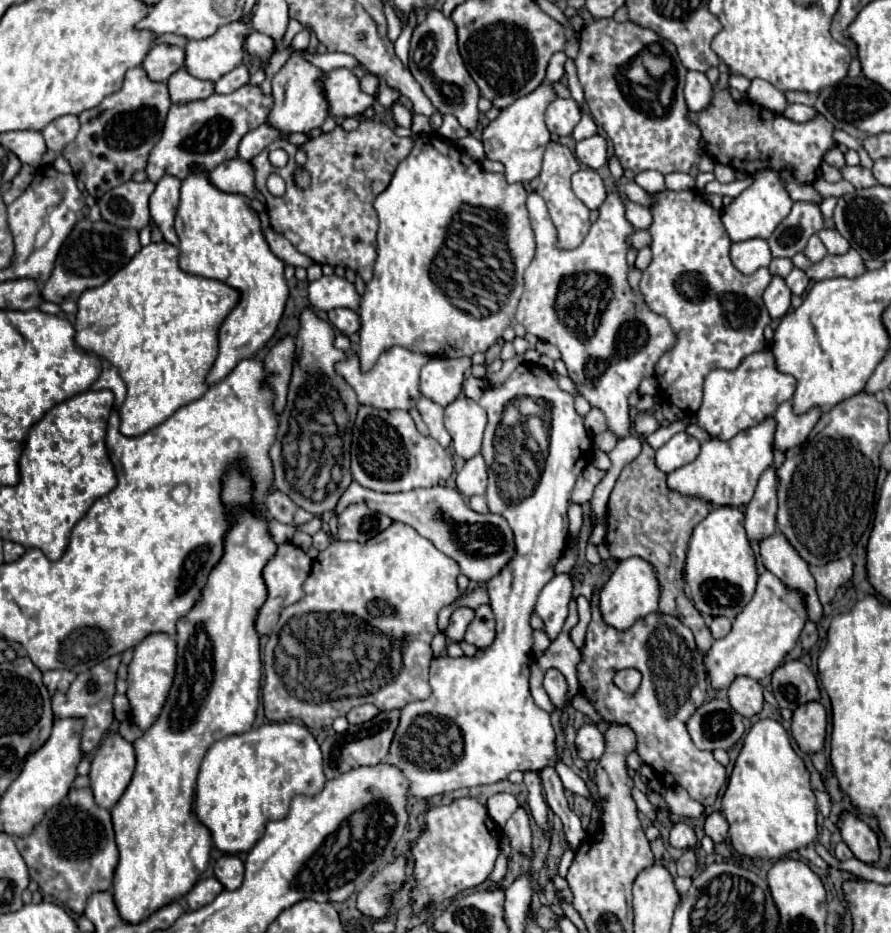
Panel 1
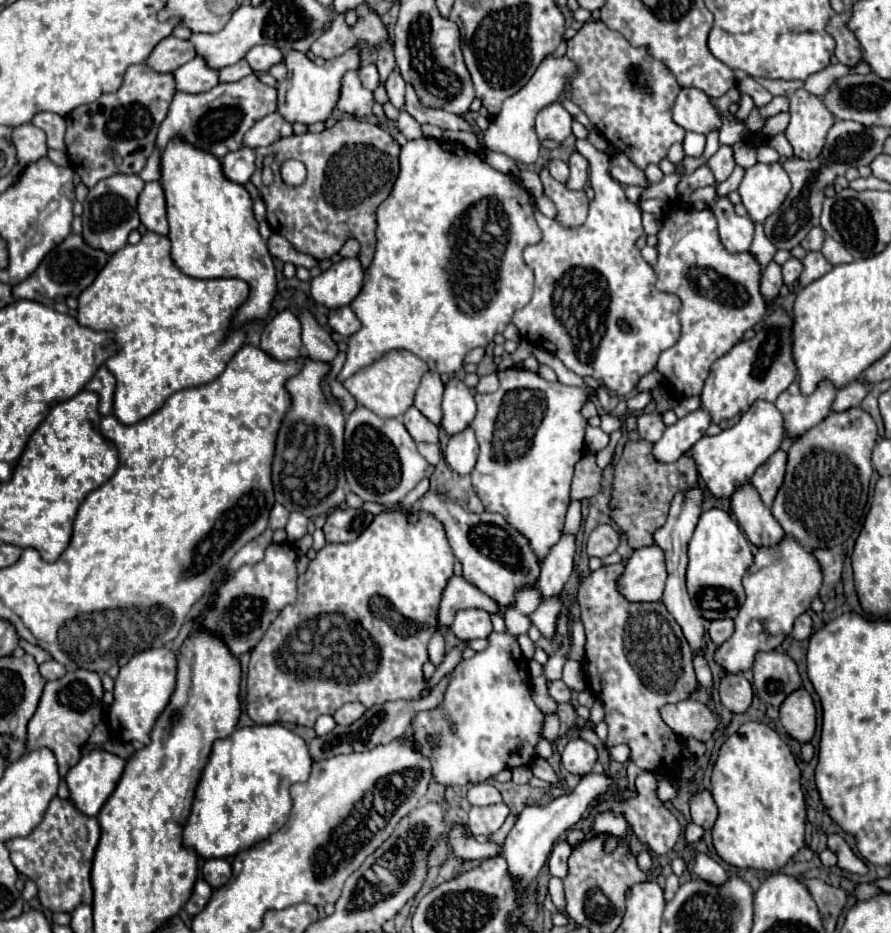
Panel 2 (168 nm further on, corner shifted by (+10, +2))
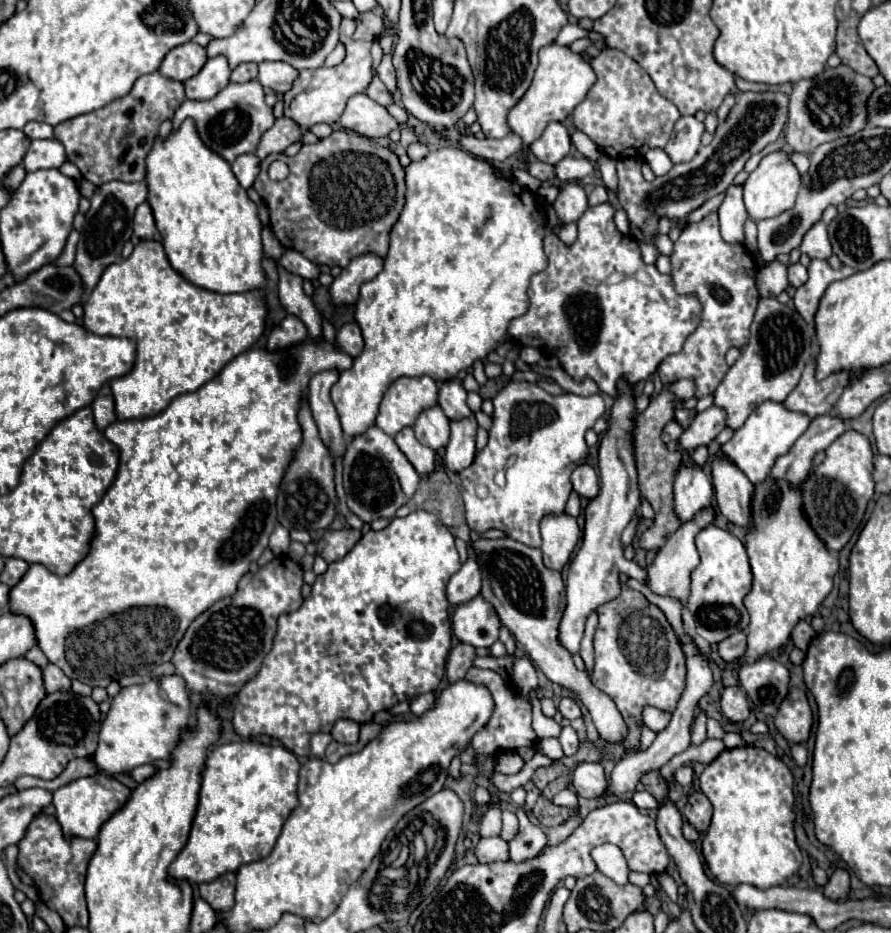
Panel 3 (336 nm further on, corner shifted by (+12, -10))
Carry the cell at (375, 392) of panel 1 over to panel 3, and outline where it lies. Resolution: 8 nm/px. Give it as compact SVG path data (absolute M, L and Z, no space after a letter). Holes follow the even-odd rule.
M402 376L388 386L380 402L376 426L384 430L388 436L394 436L396 432L400 432L400 428L412 426L416 416L424 408L436 404L436 396L438 396L438 386L432 378Z

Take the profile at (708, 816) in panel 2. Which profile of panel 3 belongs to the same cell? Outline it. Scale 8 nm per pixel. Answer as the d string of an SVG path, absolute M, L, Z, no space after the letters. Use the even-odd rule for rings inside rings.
M694 792L688 796L688 804L684 806L682 814L692 824L692 828L704 834L712 822L712 804L702 792Z

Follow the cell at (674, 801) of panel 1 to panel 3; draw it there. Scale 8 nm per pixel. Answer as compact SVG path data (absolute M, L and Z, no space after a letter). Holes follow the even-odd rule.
M636 792L634 798L632 798L632 802L634 802L640 810L658 810L658 808L660 808L660 804L656 802L656 798L654 798L652 794L648 794L648 792Z

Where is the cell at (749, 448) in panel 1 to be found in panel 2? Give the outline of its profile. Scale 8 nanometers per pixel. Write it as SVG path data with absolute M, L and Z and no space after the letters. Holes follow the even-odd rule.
M756 400L750 410L738 420L738 424L720 432L718 436L704 436L692 446L692 456L700 472L700 480L714 496L728 498L738 484L744 484L754 476L756 468L780 448L784 438L786 426L782 420L782 412L778 412L772 402Z

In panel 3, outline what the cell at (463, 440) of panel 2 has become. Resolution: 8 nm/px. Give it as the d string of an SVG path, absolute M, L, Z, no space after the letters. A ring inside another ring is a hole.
M470 416L468 420L450 422L452 436L446 446L446 468L452 472L460 472L468 468L476 454L476 420Z

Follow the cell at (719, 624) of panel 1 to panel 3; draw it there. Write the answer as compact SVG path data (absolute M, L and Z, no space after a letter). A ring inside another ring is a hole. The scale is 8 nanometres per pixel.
M736 632L736 634L728 636L726 640L718 642L718 654L724 662L738 660L744 654L744 648L746 648L746 634L744 632Z

